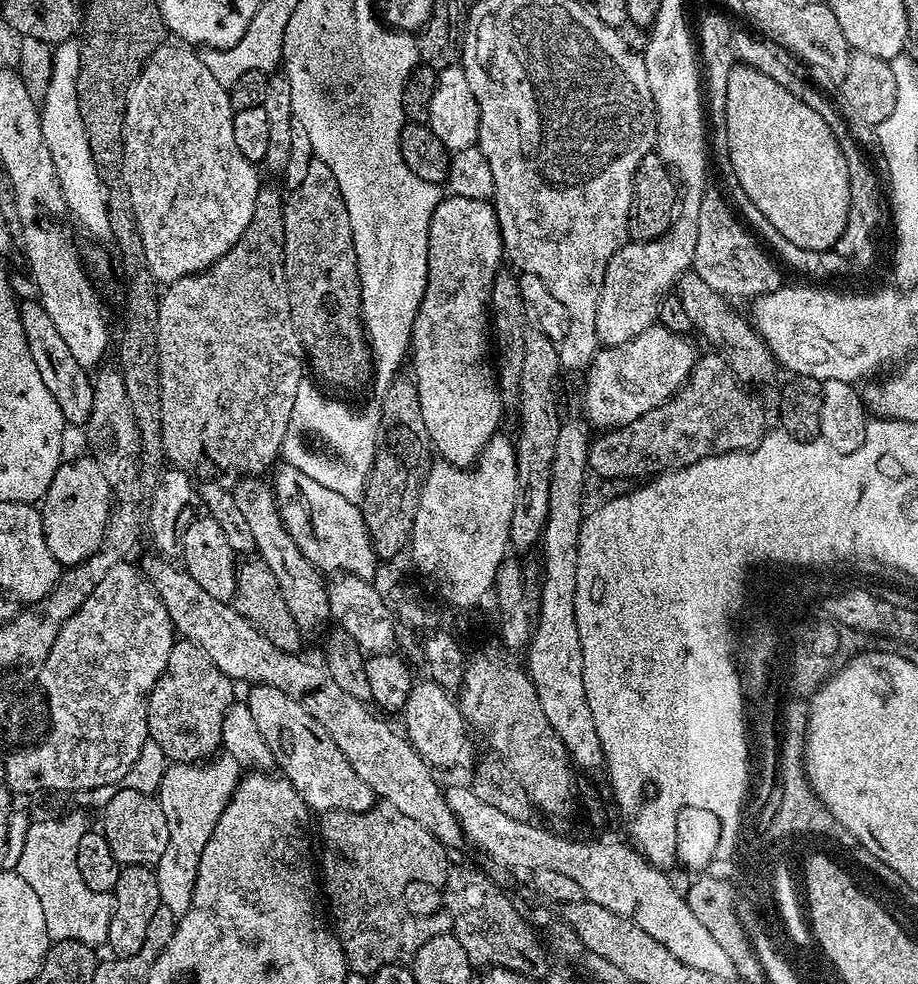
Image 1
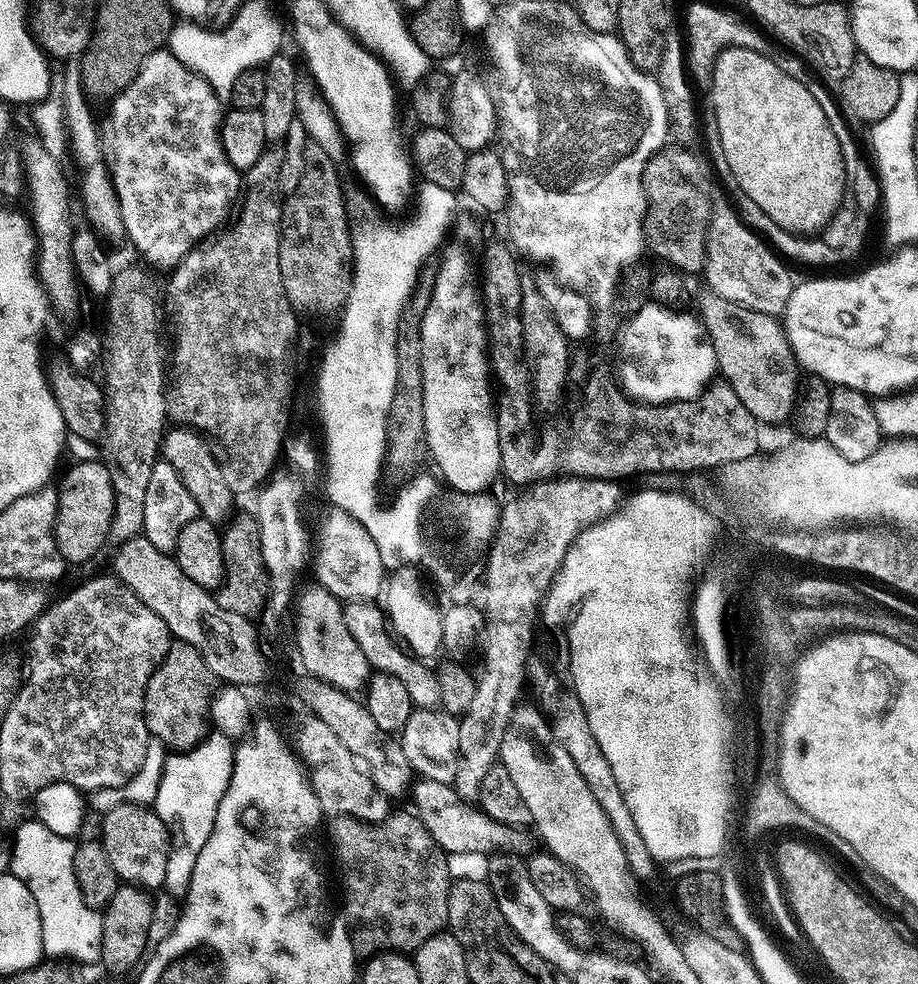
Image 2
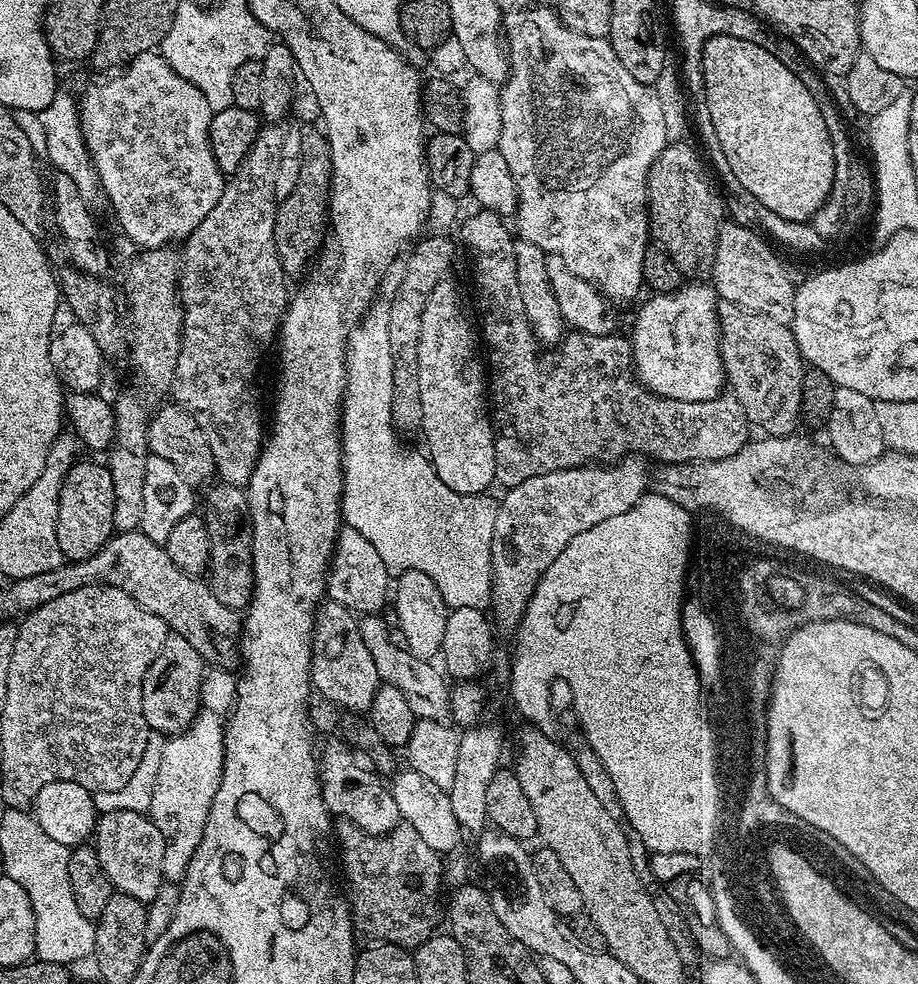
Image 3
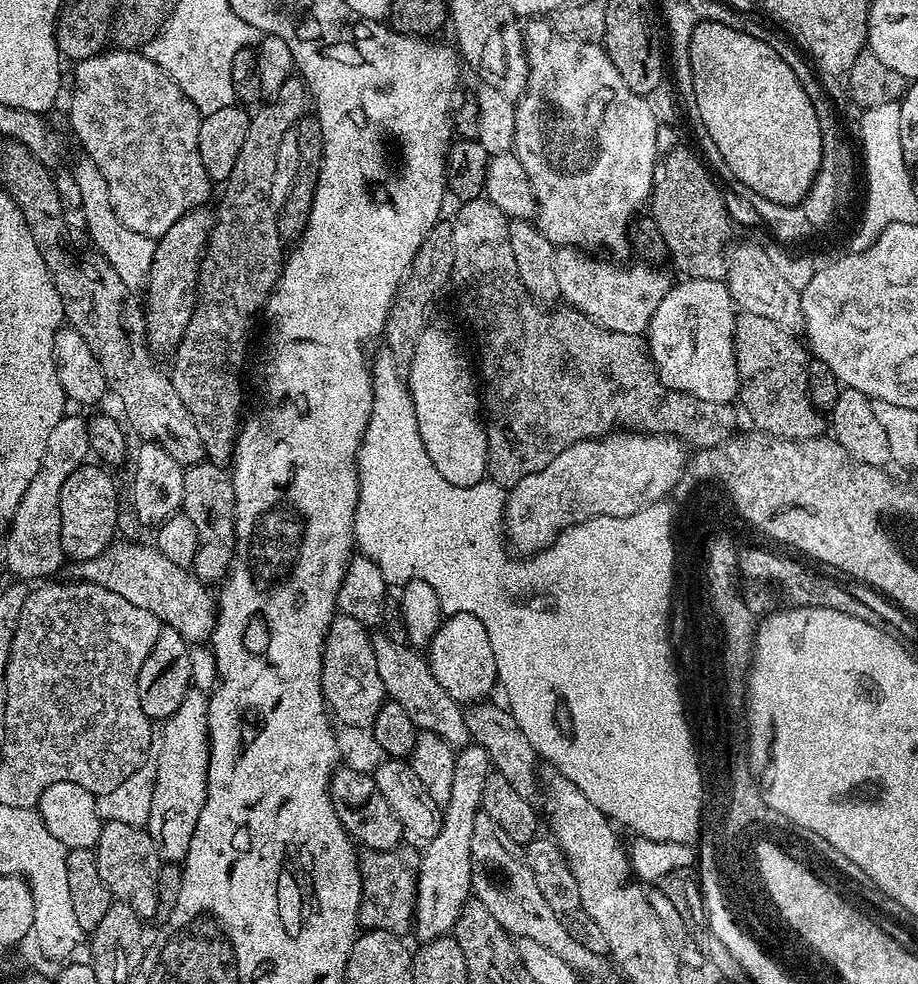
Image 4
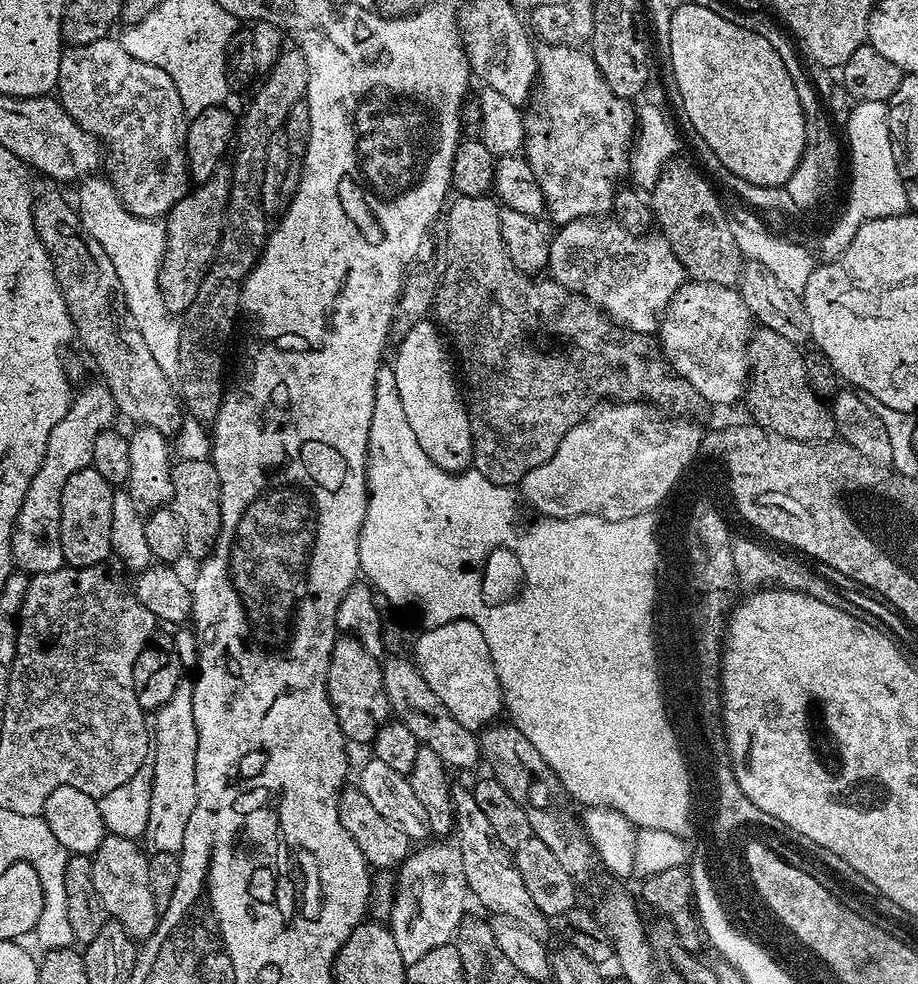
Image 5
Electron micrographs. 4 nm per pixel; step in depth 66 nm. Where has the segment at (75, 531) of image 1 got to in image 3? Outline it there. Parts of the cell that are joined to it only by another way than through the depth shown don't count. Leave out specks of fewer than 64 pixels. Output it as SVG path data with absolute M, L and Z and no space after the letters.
M81 459L72 465L66 474L64 485L58 498L58 546L62 550L65 561L85 560L99 550L114 534L114 482L110 478L107 467L103 463L91 464L90 461Z

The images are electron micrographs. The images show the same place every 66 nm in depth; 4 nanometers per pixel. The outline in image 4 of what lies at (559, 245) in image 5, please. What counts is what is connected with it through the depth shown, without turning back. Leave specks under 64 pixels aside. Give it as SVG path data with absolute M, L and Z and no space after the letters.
M560 246L554 254L555 277L558 278L558 290L560 300L567 307L576 308L586 318L590 318L598 326L602 326L606 332L620 332L626 338L636 338L639 334L647 333L648 323L654 318L654 310L658 310L658 302L666 298L670 287L670 279L660 266L649 266L644 262L632 264L629 268L611 268L600 260L591 260L587 251L575 246Z

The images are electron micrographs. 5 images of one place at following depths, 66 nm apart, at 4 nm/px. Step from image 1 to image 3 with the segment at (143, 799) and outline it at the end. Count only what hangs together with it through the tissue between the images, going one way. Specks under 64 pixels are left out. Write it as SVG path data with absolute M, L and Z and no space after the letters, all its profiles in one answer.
M134 810L103 813L96 822L94 847L113 889L145 902L152 900L166 882L162 870L165 839L165 829L155 824L151 815Z

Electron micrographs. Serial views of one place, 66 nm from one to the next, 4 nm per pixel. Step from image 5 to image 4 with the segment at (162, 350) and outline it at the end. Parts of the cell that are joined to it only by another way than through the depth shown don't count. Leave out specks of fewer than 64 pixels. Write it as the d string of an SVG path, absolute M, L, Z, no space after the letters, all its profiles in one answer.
M77 155L72 164L72 180L76 183L76 192L80 195L80 212L84 215L84 224L88 227L88 236L92 239L91 247L106 257L110 266L133 290L139 289L148 279L148 272L155 262L157 241L146 234L138 234L138 230L130 230L130 226L122 226L120 219L114 214L114 206L110 206L110 190L106 190L106 178L102 178L102 170L94 166L89 156Z

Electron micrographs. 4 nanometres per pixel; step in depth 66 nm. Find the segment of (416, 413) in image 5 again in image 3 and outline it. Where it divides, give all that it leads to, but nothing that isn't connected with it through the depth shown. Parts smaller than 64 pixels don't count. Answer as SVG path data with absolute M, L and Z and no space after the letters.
M452 278L441 280L438 286L434 286L434 294L430 294L430 302L426 302L426 310L422 310L422 338L418 342L418 382L422 386L422 436L428 439L427 455L432 461L432 468L454 490L459 496L479 497L480 492L484 492L491 485L493 486L496 479L495 474L495 446L493 444L493 421L490 419L490 408L486 403L484 405L484 396L486 400L486 368L476 357L476 340L478 344L478 332L474 327L472 329L472 320L468 317L468 312L464 309L464 300L460 297L460 292L456 289L456 284Z

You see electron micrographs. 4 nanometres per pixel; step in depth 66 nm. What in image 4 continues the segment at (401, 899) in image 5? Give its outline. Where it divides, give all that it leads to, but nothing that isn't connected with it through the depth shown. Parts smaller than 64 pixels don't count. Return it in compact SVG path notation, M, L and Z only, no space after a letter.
M469 744L461 749L454 762L454 786L450 786L450 802L443 805L440 833L427 841L420 859L420 874L416 877L416 915L414 933L417 941L436 940L447 936L458 922L458 914L472 894L472 863L470 847L474 822L482 808L485 782L491 773L491 760L482 747Z

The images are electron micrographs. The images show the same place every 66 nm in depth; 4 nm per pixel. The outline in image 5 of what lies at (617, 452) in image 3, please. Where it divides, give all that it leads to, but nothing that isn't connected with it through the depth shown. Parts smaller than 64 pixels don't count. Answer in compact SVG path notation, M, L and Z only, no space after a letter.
M469 196L457 197L456 205L447 213L448 216L448 236L454 250L450 260L445 267L444 276L440 282L439 292L433 304L433 313L438 321L439 327L453 332L454 344L464 344L464 354L458 358L462 369L462 374L466 376L467 406L469 420L472 428L472 439L474 441L474 468L481 472L487 480L495 484L505 486L516 486L530 470L542 466L558 450L562 438L574 426L581 424L588 413L592 411L594 402L604 402L609 398L619 398L624 402L647 402L661 410L667 410L676 418L700 418L706 409L706 401L690 382L686 382L681 376L675 375L672 365L664 359L659 339L655 335L647 332L635 332L629 328L623 328L620 324L615 324L613 320L605 316L604 311L596 305L591 304L584 296L579 296L577 292L572 292L566 286L562 286L557 280L551 278L537 278L521 272L514 266L514 263L507 254L507 247L504 245L502 227L499 225L500 208L497 201L491 197L470 198Z

